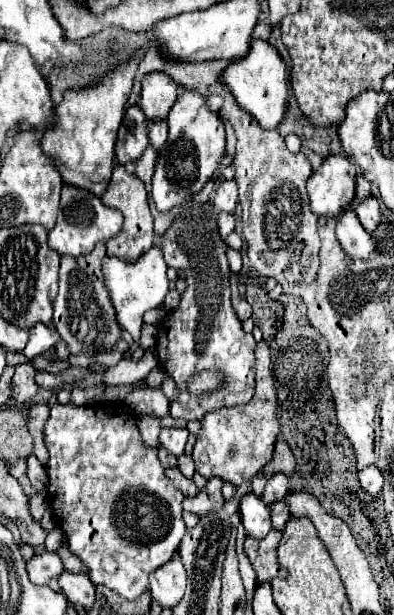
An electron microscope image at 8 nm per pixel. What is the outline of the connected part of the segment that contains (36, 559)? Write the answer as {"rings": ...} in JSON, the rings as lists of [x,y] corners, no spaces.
{"rings":[[[42,552],[34,554],[28,560],[28,574],[34,584],[48,584],[50,578],[58,578],[62,574],[64,566],[56,552]]]}

